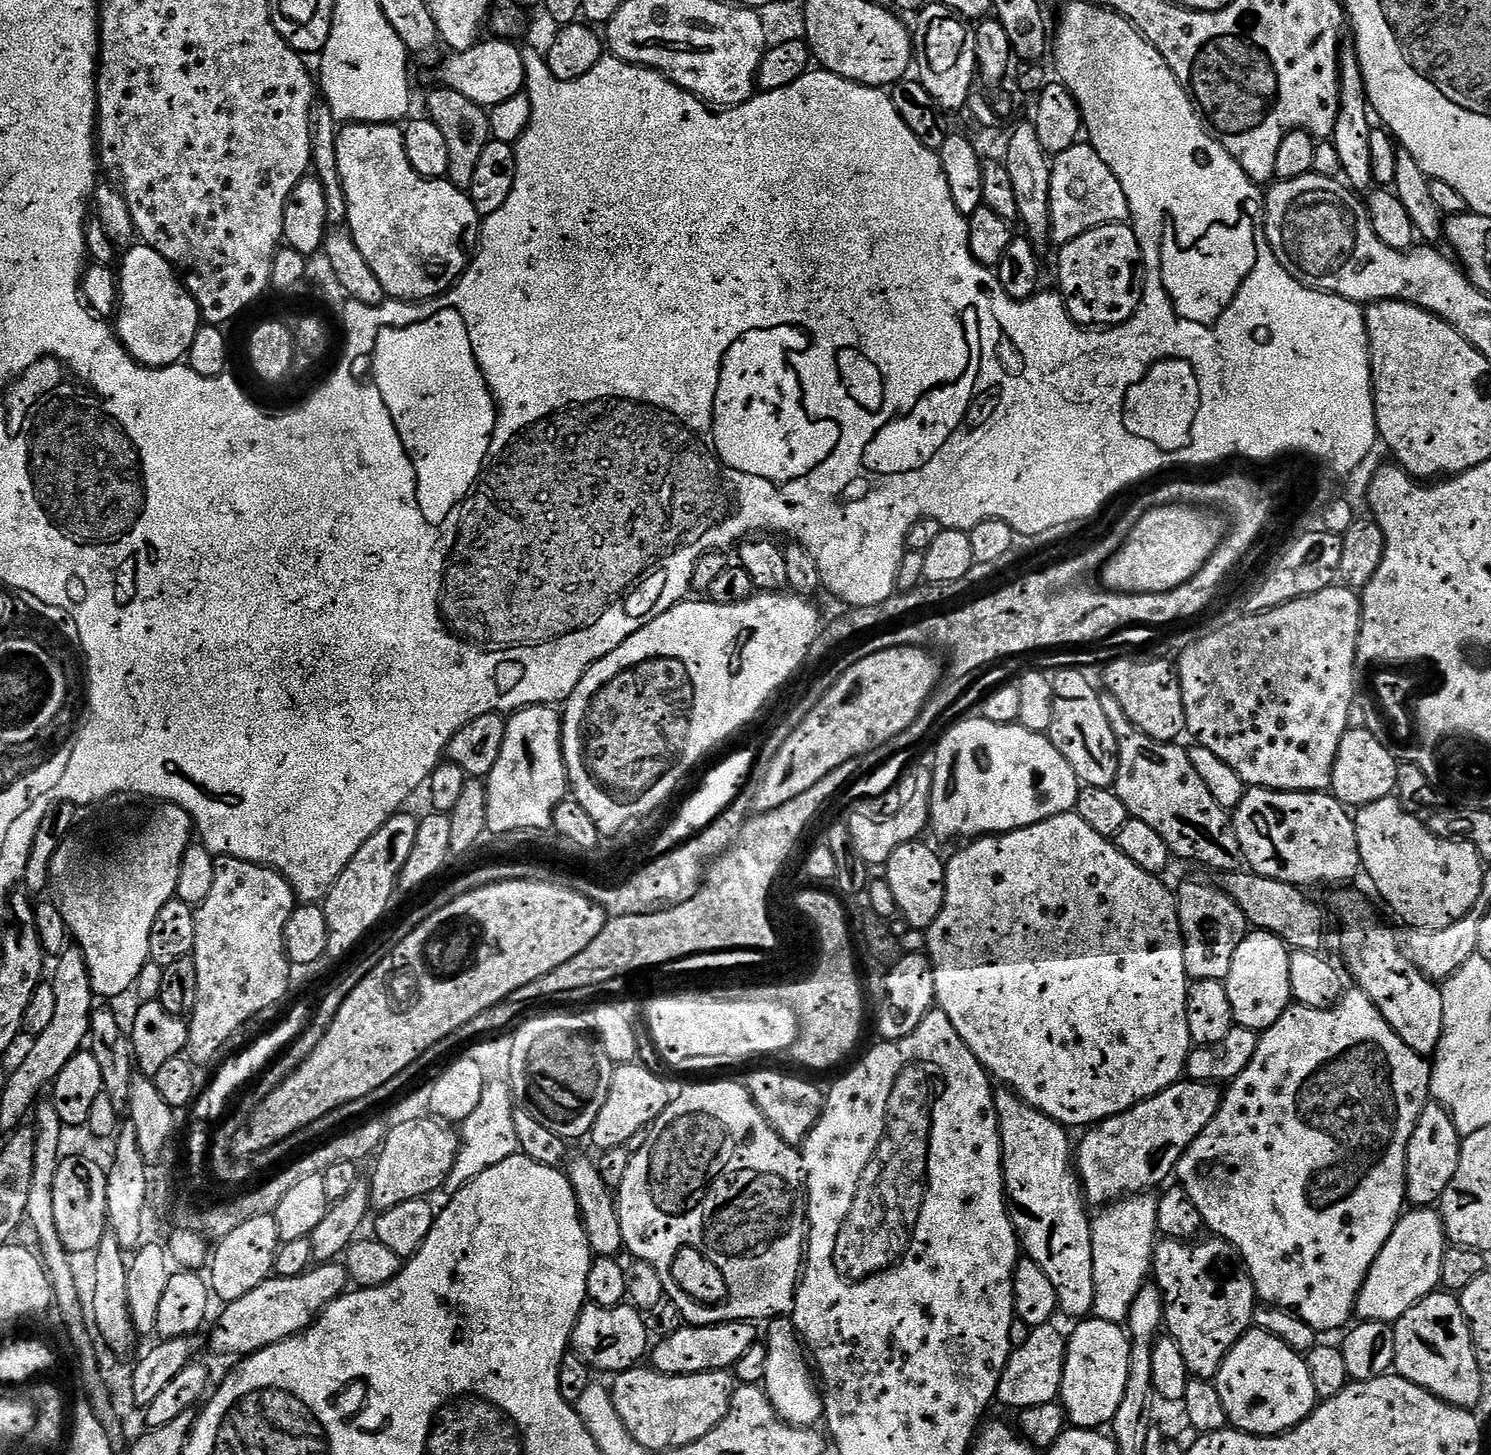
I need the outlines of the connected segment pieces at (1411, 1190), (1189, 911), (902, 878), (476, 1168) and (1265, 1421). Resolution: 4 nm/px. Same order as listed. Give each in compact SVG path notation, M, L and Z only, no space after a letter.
M1429 1102L1414 1126L1414 1134L1410 1134L1410 1146L1406 1150L1406 1190L1404 1194L1407 1203L1413 1209L1428 1210L1439 1205L1446 1186L1450 1186L1450 1178L1454 1178L1454 1170L1458 1170L1461 1139L1448 1111L1441 1104Z
M1184 884L1174 892L1184 939L1184 961L1192 980L1225 981L1230 962L1234 962L1234 950L1244 941L1250 925L1244 911L1223 890L1208 884Z
M922 840L904 843L884 866L884 879L892 890L899 915L920 932L927 931L937 920L945 902L945 861L924 843Z
M489 1079L485 1083L478 1107L474 1109L474 1114L470 1114L470 1118L464 1120L459 1129L461 1132L454 1170L450 1170L450 1178L446 1178L443 1187L443 1191L449 1197L458 1194L462 1186L478 1178L482 1170L490 1170L490 1166L498 1166L498 1162L506 1162L506 1158L520 1152L518 1134L514 1134L514 1114L517 1105L514 1103L511 1087L503 1079L500 1080Z
M1258 1327L1249 1329L1225 1356L1214 1383L1229 1423L1252 1436L1278 1436L1296 1428L1313 1412L1319 1399L1305 1357Z

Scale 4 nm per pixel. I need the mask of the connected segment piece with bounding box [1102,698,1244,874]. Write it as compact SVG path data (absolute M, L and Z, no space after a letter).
M1111 698L1102 699L1102 711L1118 742L1118 778L1114 790L1126 802L1129 817L1148 823L1166 842L1173 857L1205 864L1216 874L1241 871L1244 855L1229 809L1214 802L1214 794L1206 790L1206 782L1202 782L1190 762L1188 748L1180 742L1167 744L1142 734L1126 718L1122 706Z

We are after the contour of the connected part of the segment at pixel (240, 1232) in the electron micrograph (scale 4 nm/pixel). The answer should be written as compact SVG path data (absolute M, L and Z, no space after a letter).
M275 1215L246 1220L233 1228L236 1229L217 1248L215 1245L214 1255L210 1260L210 1288L215 1299L217 1296L221 1302L240 1299L254 1290L262 1280L269 1279L274 1272L274 1253L282 1244Z

